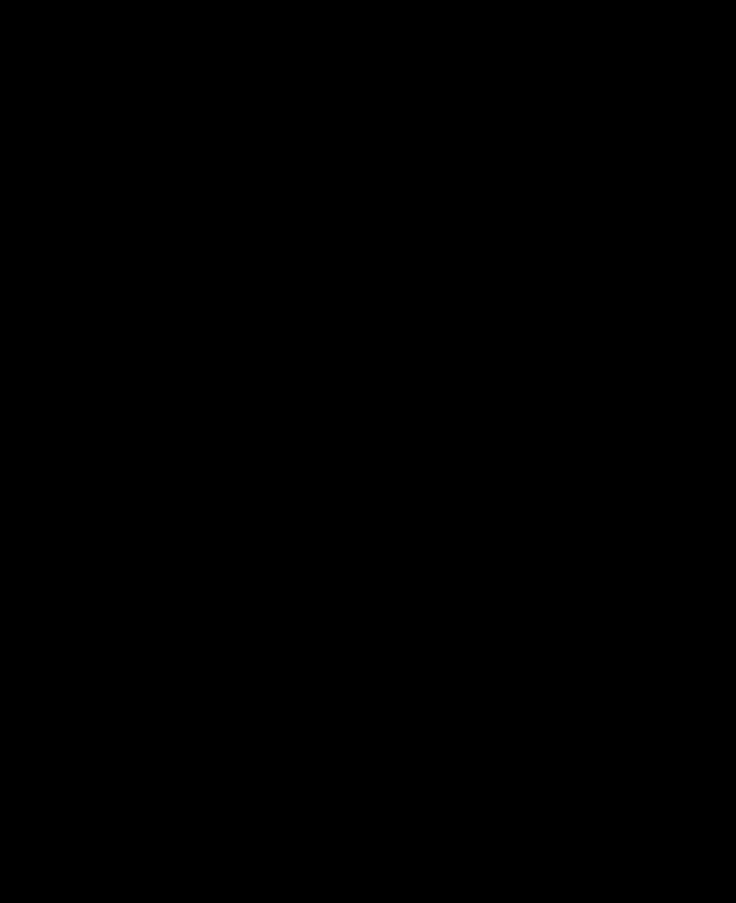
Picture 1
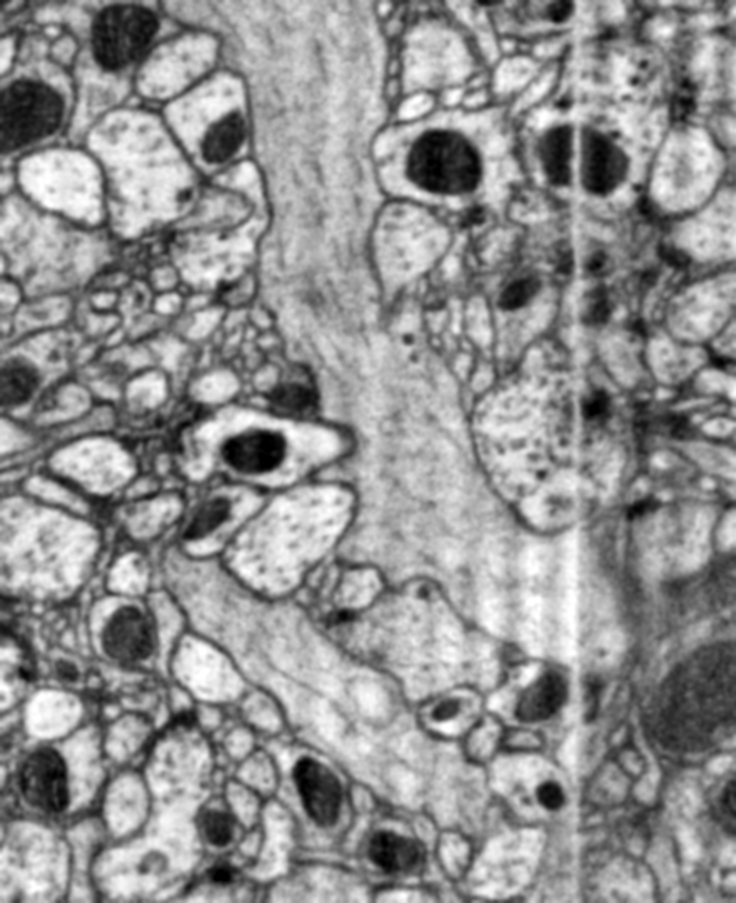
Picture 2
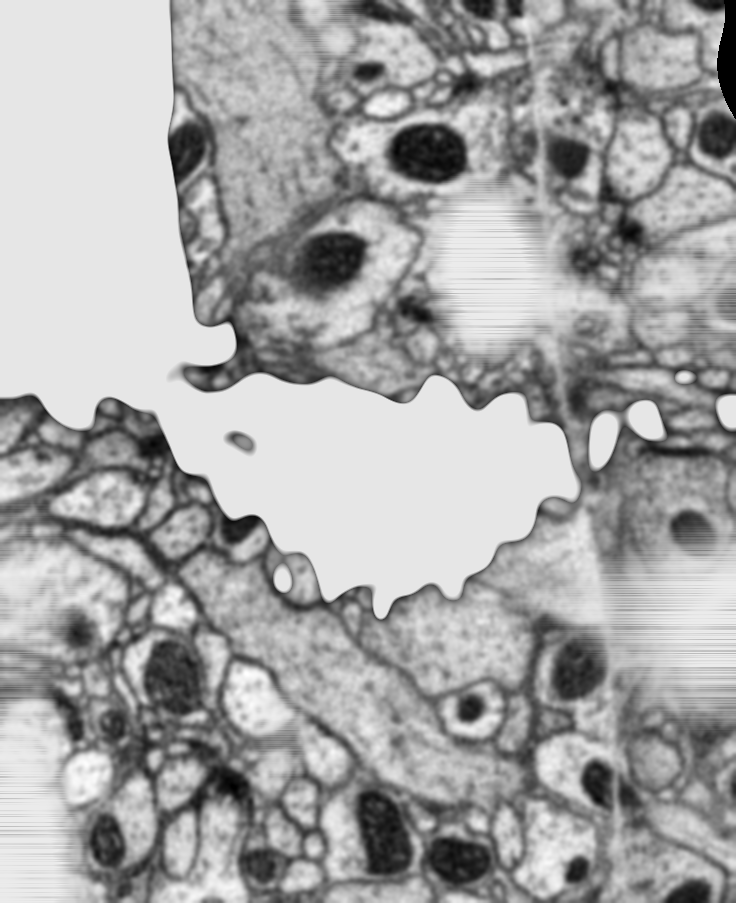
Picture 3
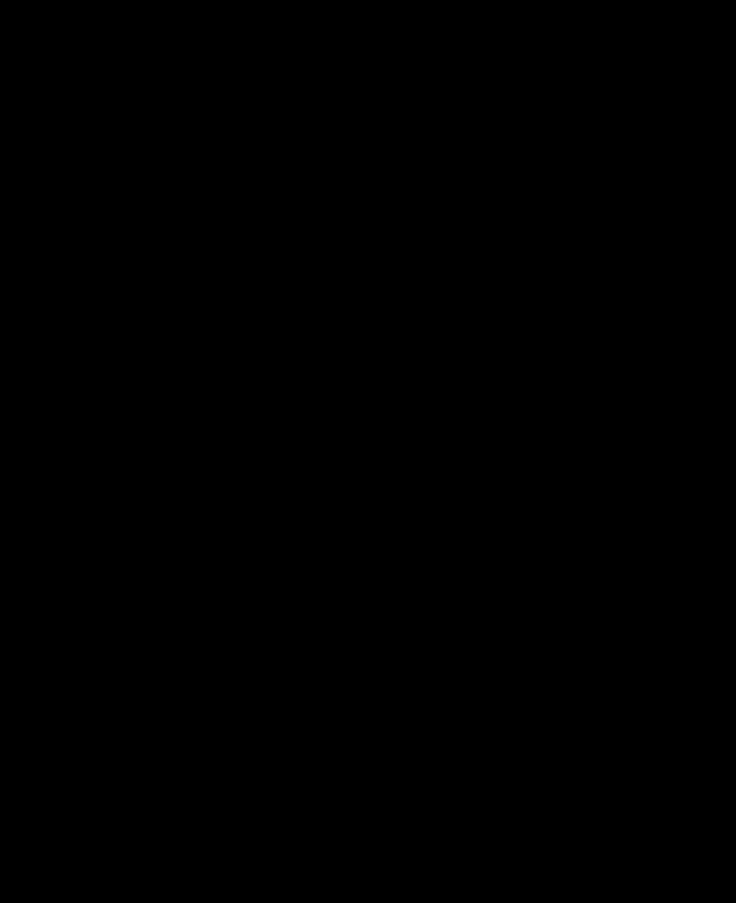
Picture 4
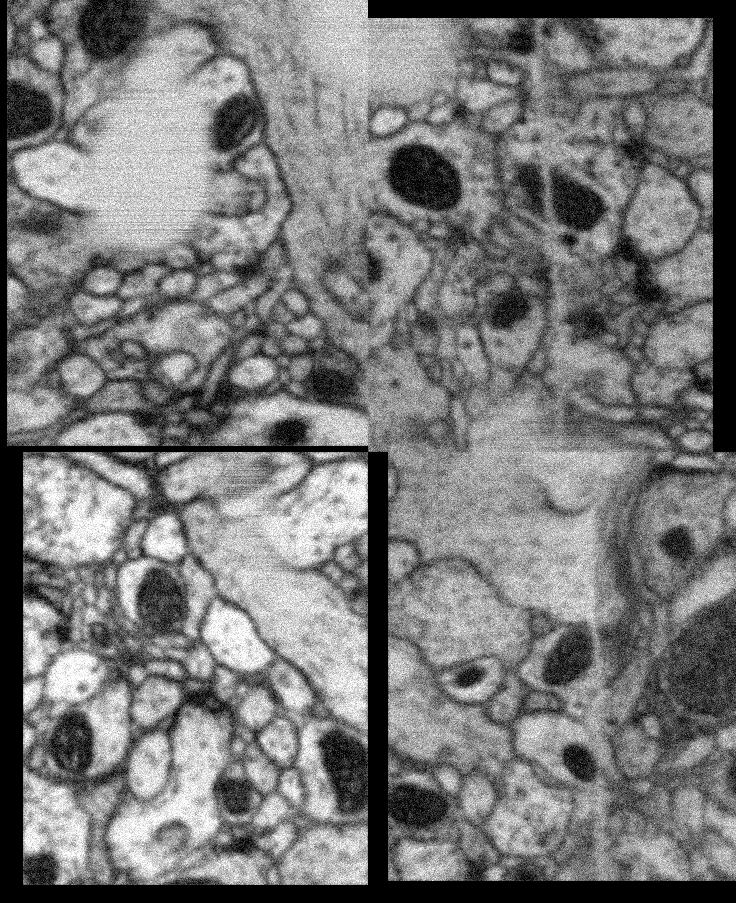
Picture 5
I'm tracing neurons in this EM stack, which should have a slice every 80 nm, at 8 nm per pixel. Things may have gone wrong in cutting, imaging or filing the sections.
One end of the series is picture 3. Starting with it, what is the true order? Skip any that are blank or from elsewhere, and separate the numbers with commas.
3, 5, 2

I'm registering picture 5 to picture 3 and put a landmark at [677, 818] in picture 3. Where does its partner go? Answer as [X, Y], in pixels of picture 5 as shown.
[663, 810]

